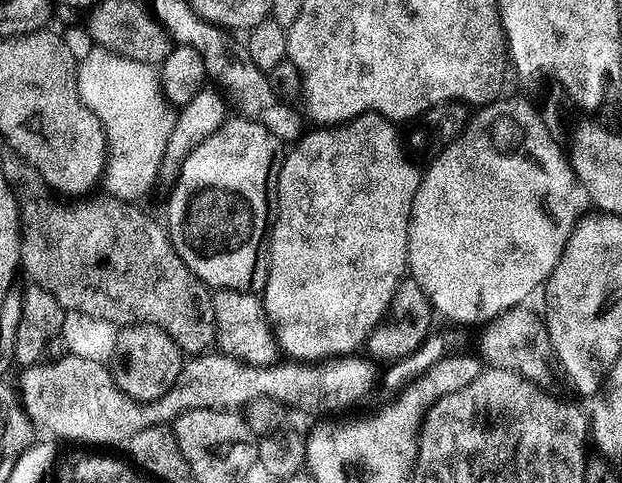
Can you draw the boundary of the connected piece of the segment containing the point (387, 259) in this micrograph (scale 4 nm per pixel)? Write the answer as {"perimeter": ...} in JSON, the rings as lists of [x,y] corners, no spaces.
{"perimeter":[[[366,112],[357,118],[347,121],[346,124],[336,124],[334,126],[319,126],[314,130],[308,131],[306,134],[299,137],[290,145],[289,151],[283,157],[283,165],[281,166],[281,174],[277,182],[277,190],[275,191],[275,224],[271,228],[271,269],[267,275],[267,284],[263,287],[261,299],[263,309],[267,311],[267,321],[271,324],[271,329],[275,332],[275,339],[279,342],[279,347],[284,353],[287,352],[292,361],[295,362],[318,362],[321,360],[330,360],[332,356],[350,356],[358,353],[360,349],[366,345],[368,334],[379,324],[380,320],[386,315],[388,308],[391,306],[391,299],[395,296],[395,291],[399,289],[399,283],[408,275],[409,269],[407,266],[407,239],[409,238],[409,222],[411,221],[411,211],[413,210],[413,198],[417,194],[417,186],[421,186],[423,181],[423,172],[418,168],[413,161],[407,157],[407,152],[403,149],[403,144],[399,141],[399,132],[394,123],[385,119],[383,116],[378,116],[376,112]]]}

